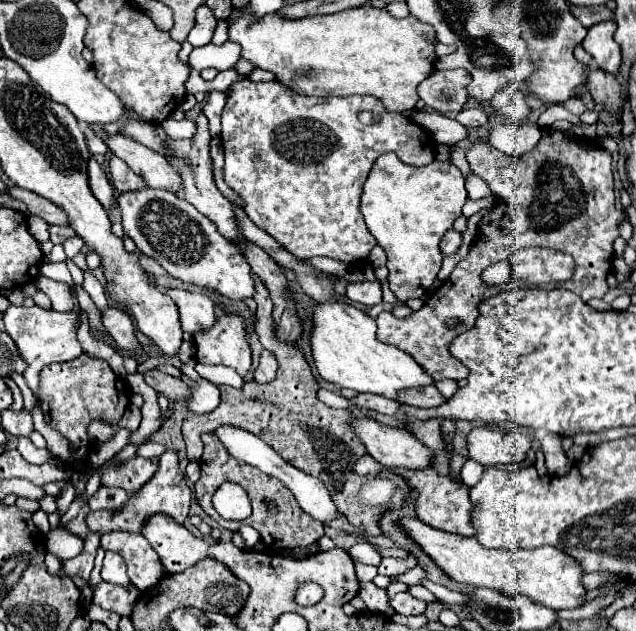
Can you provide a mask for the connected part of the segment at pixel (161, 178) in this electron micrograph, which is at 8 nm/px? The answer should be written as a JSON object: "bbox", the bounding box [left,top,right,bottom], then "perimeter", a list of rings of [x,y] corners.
{"bbox":[91,124,179,194],"perimeter":[[[91,124],[91,128],[117,158],[127,162],[127,166],[145,180],[149,188],[163,188],[173,194],[179,194],[179,174],[171,170],[171,166],[161,154],[155,154],[155,150],[147,150],[147,146],[135,142],[133,138],[127,138],[125,134],[107,134],[105,126]]]}

